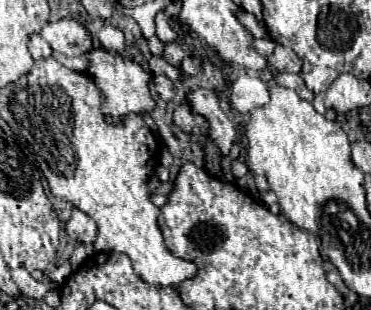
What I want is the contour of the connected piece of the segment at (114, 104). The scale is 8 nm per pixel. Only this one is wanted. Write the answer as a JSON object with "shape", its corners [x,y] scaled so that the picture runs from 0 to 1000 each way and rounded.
{"shape":[[[245,155],[240,168],[229,168],[240,213],[235,213],[235,239],[256,258],[256,277],[272,297],[272,368],[283,381],[288,400],[326,400],[337,387],[337,374],[348,368],[407,368],[418,348],[418,323],[407,310],[407,265],[412,265],[412,239],[396,232],[380,206],[369,206],[353,187],[305,174],[283,155]]]}

